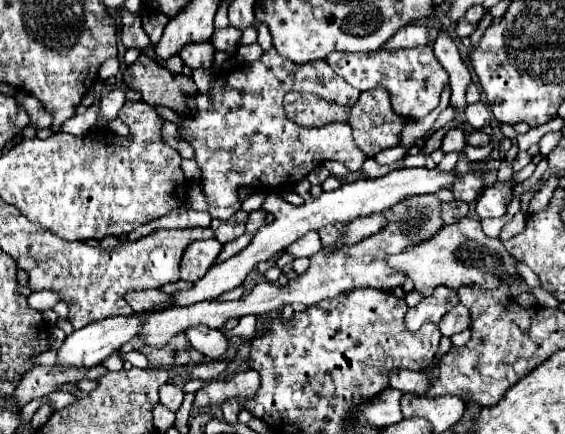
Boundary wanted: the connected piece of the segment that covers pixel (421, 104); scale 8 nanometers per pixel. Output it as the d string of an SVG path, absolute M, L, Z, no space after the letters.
M415 46L401 50L377 50L371 54L359 52L335 52L327 56L327 64L347 82L377 82L379 88L387 90L391 96L393 110L409 120L417 120L427 116L437 108L441 90L449 82L447 72L437 62L431 46Z

